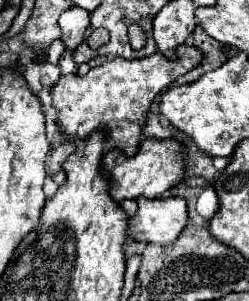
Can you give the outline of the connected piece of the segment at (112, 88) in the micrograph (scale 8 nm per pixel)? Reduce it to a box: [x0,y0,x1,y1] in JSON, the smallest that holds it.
[50,44,204,156]

